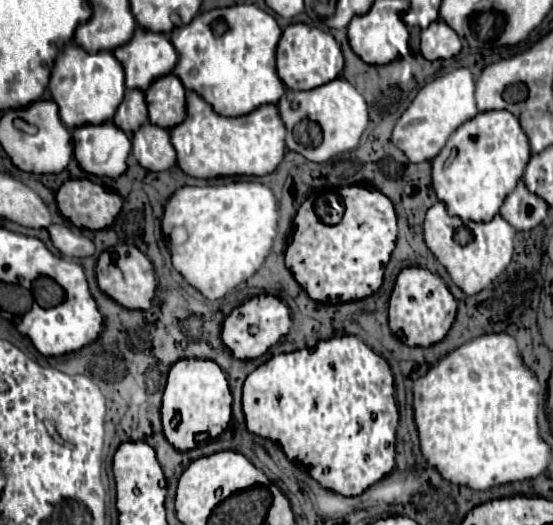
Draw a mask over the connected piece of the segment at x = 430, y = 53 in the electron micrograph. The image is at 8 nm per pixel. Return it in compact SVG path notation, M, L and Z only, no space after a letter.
M438 19L436 23L430 23L428 29L421 31L420 53L428 61L452 59L454 55L460 53L460 49L462 49L460 37L442 19Z

